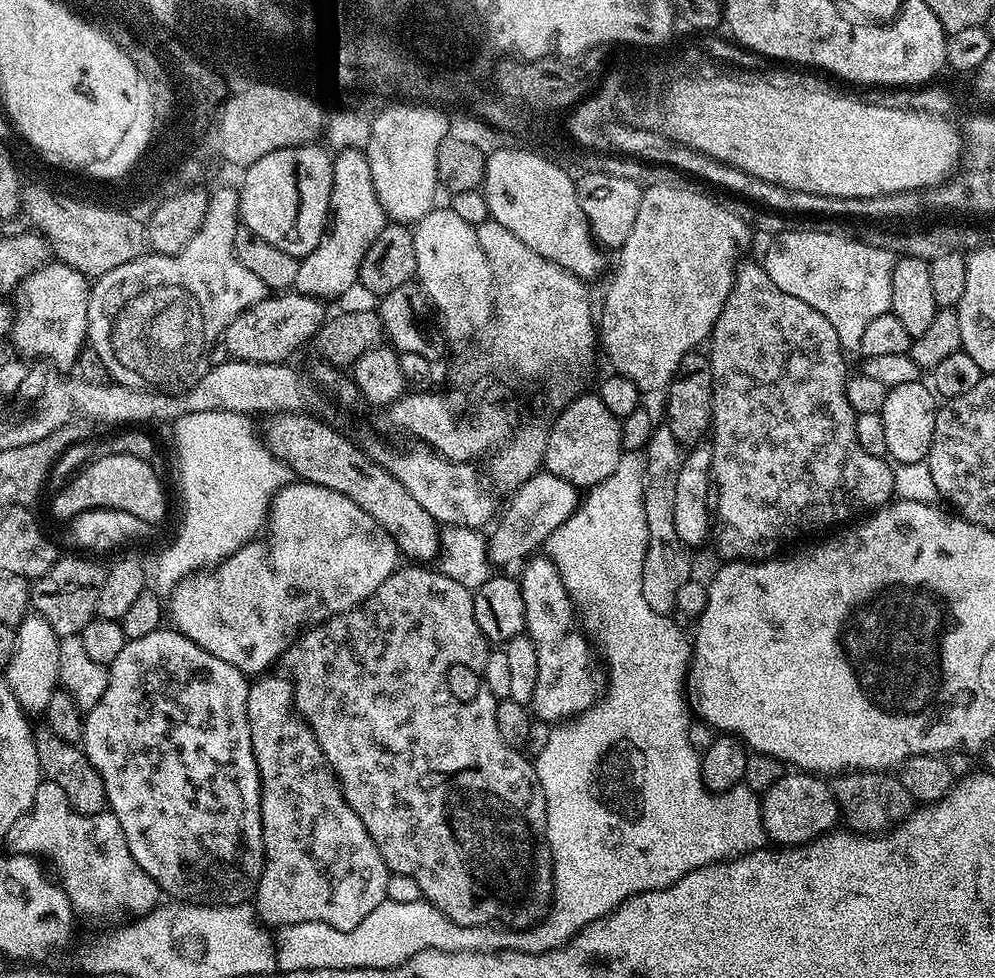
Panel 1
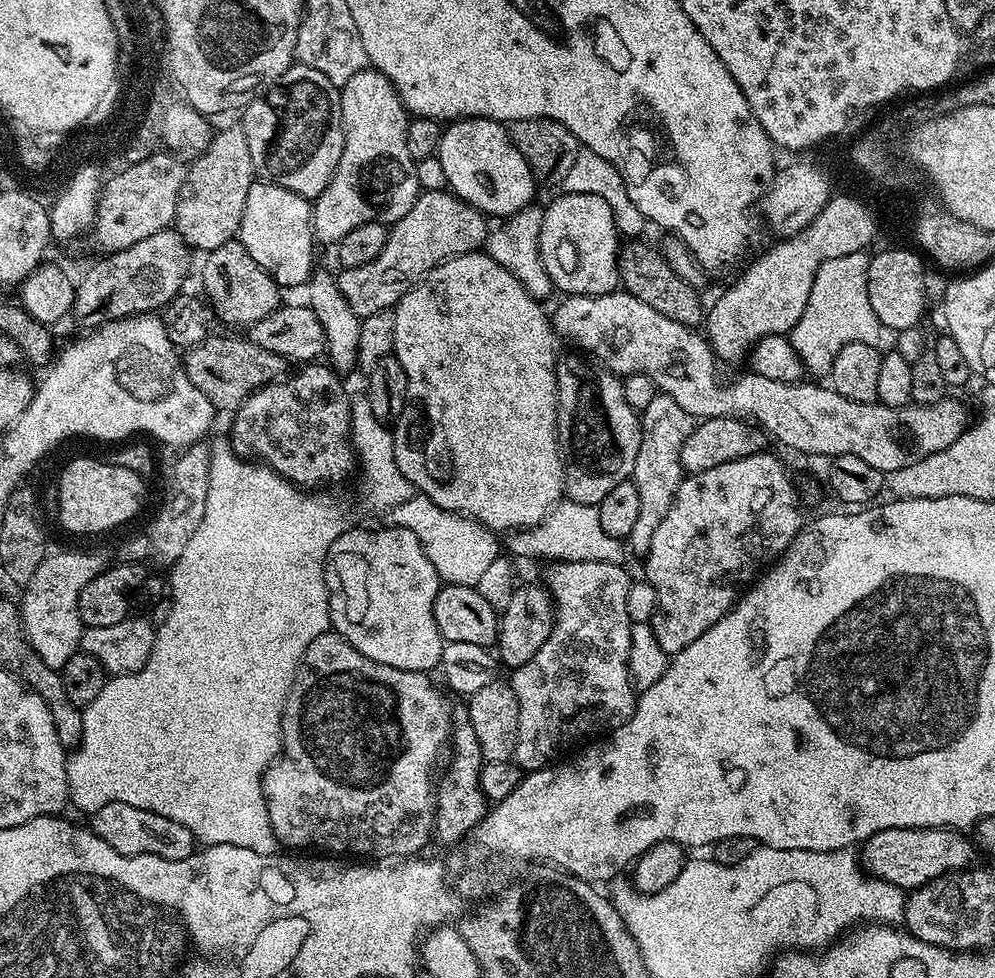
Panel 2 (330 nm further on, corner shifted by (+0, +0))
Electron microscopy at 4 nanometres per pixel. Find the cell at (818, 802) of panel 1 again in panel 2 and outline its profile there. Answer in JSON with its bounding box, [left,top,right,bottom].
[859,828,976,890]

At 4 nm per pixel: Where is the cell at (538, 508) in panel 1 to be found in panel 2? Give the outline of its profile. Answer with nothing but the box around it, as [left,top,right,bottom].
[324,527,446,674]

